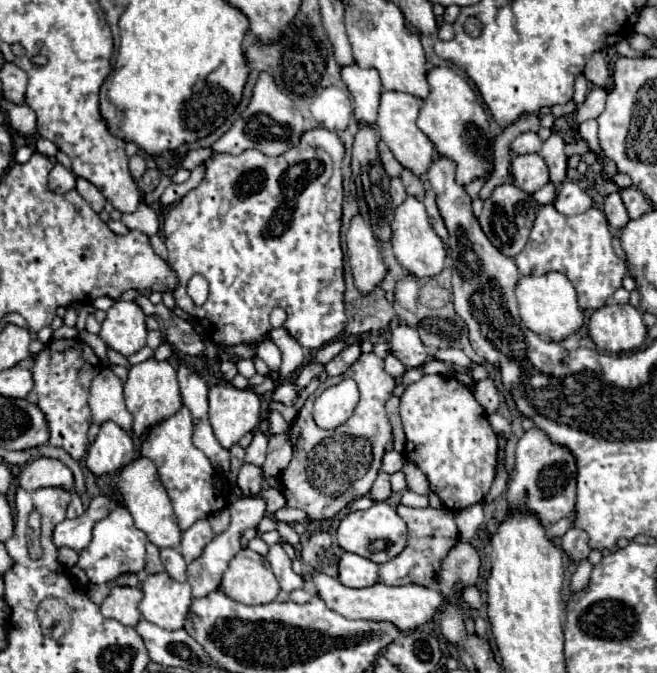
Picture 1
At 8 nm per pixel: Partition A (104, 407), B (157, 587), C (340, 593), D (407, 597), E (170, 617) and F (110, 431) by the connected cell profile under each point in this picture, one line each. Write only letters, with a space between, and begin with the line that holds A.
A
B E
C D
F

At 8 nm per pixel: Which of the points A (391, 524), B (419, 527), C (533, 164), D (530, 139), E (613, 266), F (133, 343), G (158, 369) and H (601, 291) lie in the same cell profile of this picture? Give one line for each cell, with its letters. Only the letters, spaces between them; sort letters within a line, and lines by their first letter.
A
B
C
D
E H
F
G

